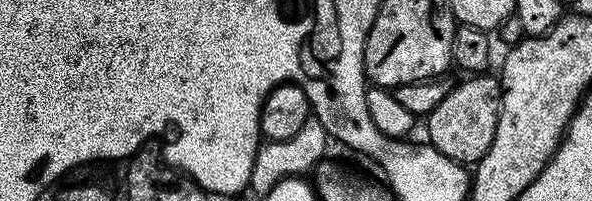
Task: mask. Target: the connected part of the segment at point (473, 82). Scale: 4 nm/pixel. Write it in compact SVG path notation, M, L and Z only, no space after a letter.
M473 73L461 84L454 86L439 101L439 105L427 116L429 123L428 142L432 143L443 157L451 157L456 163L476 165L491 149L495 129L499 125L501 112L501 85L493 73Z

